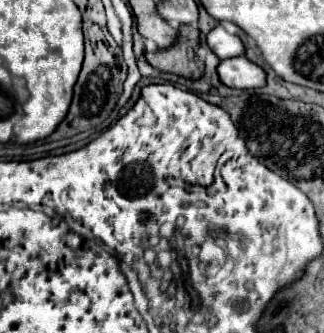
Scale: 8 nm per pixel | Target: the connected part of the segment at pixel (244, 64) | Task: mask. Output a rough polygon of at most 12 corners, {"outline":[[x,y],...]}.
{"outline":[[245,56],[221,60],[217,72],[229,88],[267,84],[265,70]]}

